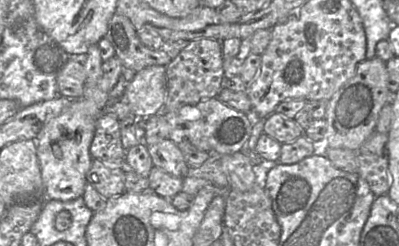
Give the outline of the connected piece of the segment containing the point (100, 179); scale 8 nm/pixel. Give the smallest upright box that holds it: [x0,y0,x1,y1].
[86,159,126,200]

